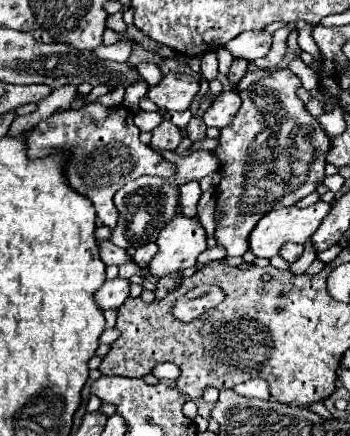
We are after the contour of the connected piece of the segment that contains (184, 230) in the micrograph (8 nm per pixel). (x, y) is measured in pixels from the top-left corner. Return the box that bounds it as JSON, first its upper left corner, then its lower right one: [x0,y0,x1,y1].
[149,214,207,278]

